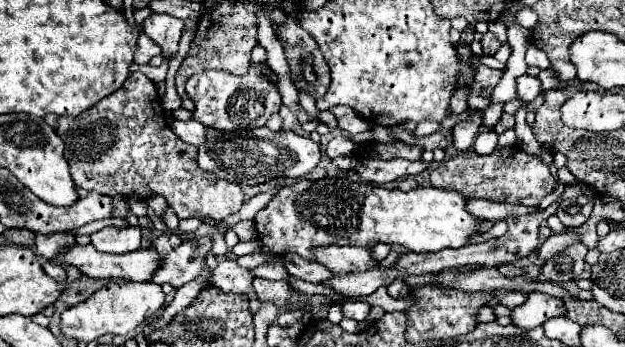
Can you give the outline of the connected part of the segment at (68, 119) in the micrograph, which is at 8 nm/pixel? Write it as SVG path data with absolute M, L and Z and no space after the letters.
M139 71L131 73L119 91L101 99L85 113L81 113L77 117L71 117L71 115L59 117L57 135L65 143L65 159L69 161L71 177L75 179L75 185L81 189L99 191L103 195L113 197L113 201L115 201L113 215L115 217L127 215L129 207L125 203L125 197L135 197L135 199L147 197L149 199L153 195L163 195L167 199L167 203L175 209L179 219L189 219L189 217L203 219L209 215L209 217L221 221L227 215L237 213L243 205L243 191L237 183L217 179L213 173L207 173L197 165L197 161L195 161L197 147L183 143L171 131L167 119L163 117L163 107L161 107L155 83L149 81Z

